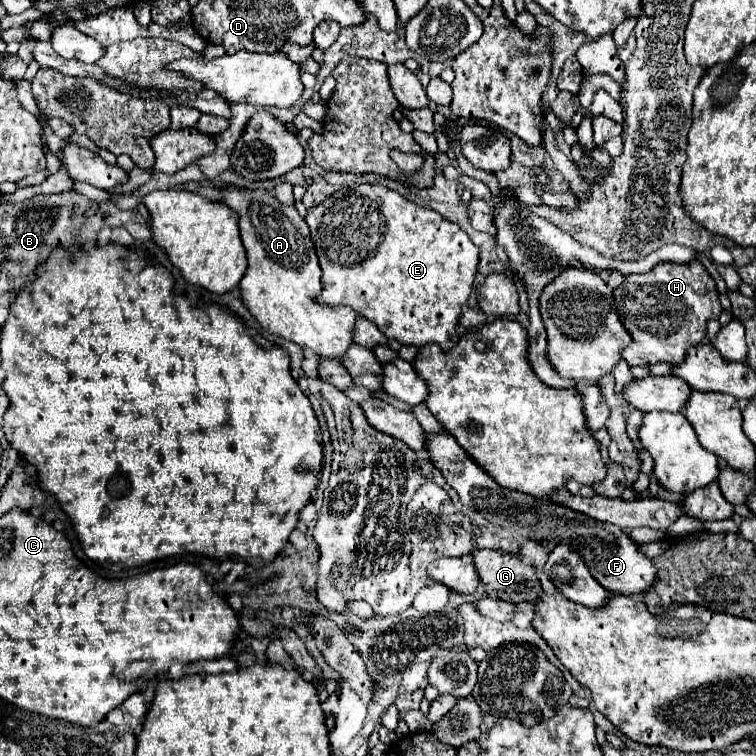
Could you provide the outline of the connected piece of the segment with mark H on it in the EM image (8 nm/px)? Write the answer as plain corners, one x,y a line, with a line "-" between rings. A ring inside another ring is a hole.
697,260
687,264
665,262
657,264
647,274
625,276
623,284
617,286
613,294
621,322
633,336
633,344
621,352
631,366
653,366
657,362
671,362
673,366
683,364
687,350
703,344
707,322
719,320
723,312
715,280

